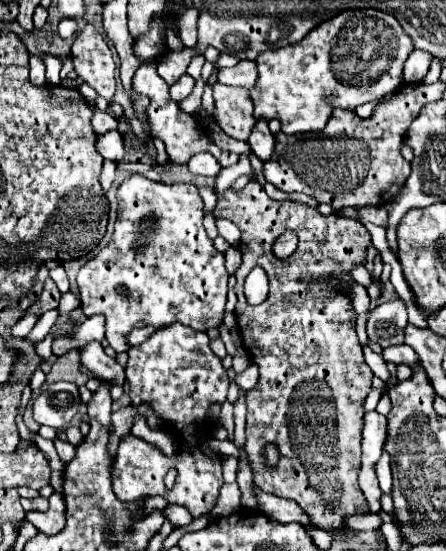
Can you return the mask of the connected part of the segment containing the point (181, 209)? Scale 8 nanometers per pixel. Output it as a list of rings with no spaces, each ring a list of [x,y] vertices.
[[[130,175],[118,187],[118,219],[112,241],[96,257],[92,257],[78,271],[80,301],[86,317],[102,313],[106,317],[106,339],[114,351],[128,351],[128,335],[136,323],[144,321],[148,327],[164,327],[168,323],[184,323],[196,331],[208,331],[222,323],[228,271],[224,267],[224,253],[214,247],[202,225],[204,203],[198,189],[188,183],[160,183],[144,175]]]

